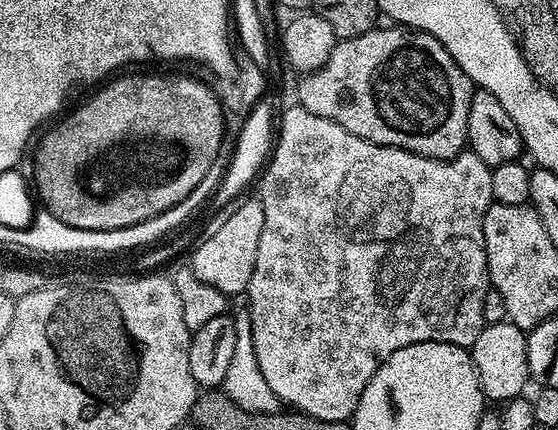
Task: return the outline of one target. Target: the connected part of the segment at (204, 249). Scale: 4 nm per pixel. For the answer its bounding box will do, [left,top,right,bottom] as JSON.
[191,201,263,296]

